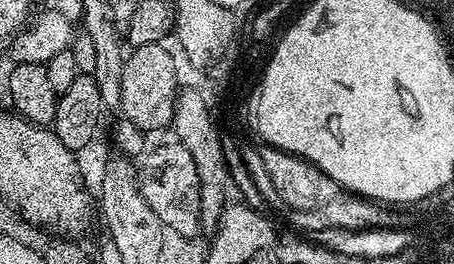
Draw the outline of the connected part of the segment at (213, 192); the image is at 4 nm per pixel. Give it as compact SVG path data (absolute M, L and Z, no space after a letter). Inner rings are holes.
M189 86L182 87L177 94L173 107L172 129L175 130L176 139L191 153L195 161L196 173L199 174L200 196L198 198L197 211L200 225L210 230L216 229L230 201L231 176L225 162L226 149L218 143L216 131L212 129L208 120L205 102L201 94Z

